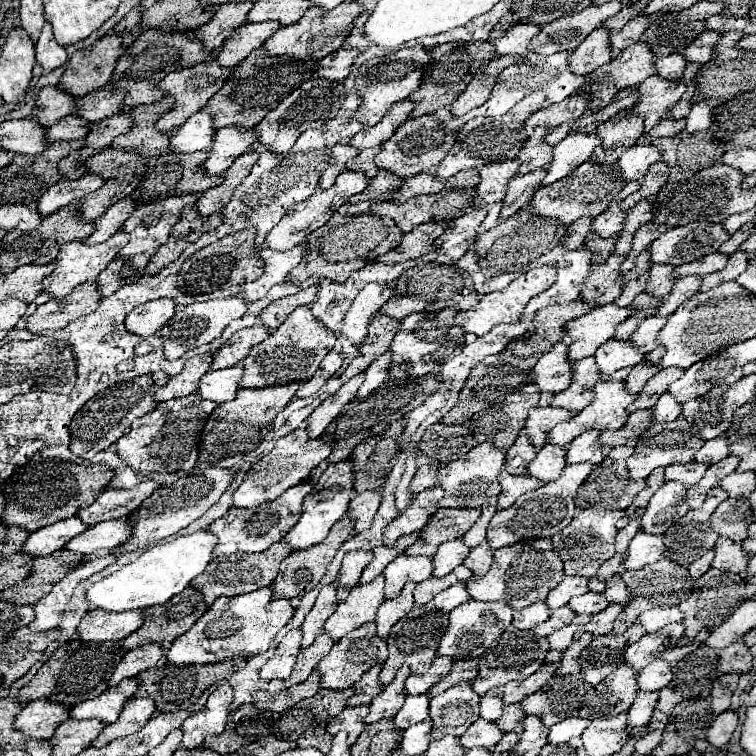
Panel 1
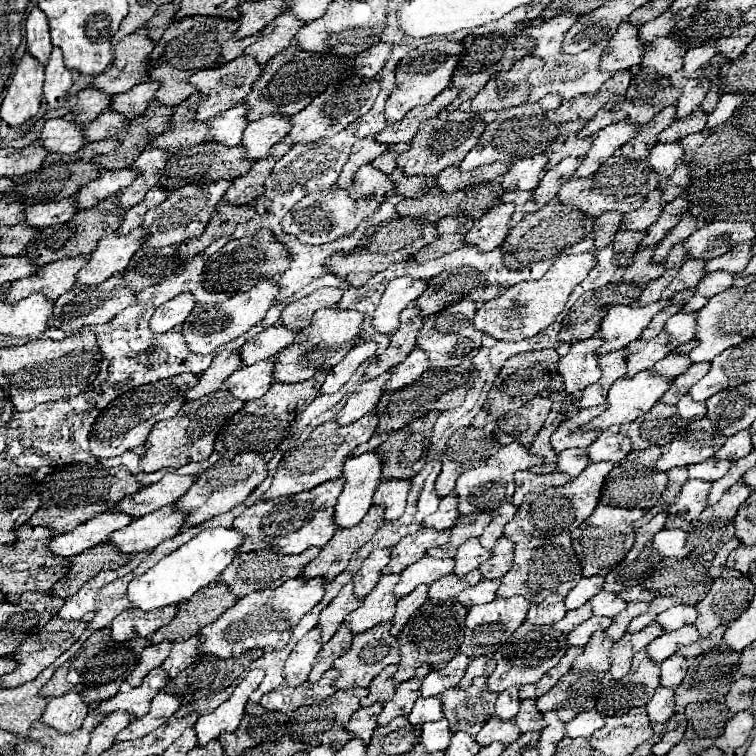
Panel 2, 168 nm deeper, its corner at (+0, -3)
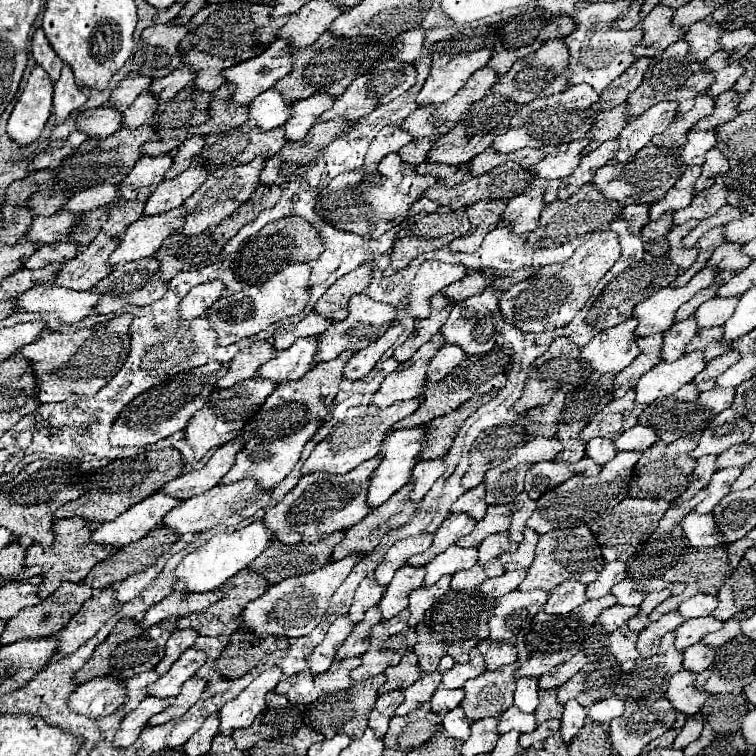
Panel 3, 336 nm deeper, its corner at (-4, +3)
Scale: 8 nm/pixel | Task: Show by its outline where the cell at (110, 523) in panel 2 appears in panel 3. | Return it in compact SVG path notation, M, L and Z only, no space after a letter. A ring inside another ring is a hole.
M157 492L123 512L119 518L101 526L97 524L97 530L91 532L91 538L101 544L127 546L129 542L137 542L139 538L145 538L145 534L149 534L151 530L159 528L165 514L169 514L169 510L177 508L177 504L181 502L183 500L179 498Z

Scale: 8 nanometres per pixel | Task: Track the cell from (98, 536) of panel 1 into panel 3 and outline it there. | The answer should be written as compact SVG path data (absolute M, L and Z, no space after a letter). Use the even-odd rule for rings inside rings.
M243 478L239 482L233 482L233 484L221 484L221 486L215 486L199 496L193 496L189 500L185 500L181 506L173 508L163 524L165 528L171 528L173 532L177 532L179 536L183 534L199 534L199 532L205 532L213 526L237 526L239 522L243 522L245 518L251 518L255 516L259 510L267 508L271 504L273 496L271 496L271 488L261 488L259 482L255 478Z

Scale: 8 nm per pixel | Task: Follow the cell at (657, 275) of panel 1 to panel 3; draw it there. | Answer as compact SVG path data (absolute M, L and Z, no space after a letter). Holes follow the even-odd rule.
M723 242L711 256L709 266L717 266L719 270L743 270L751 262L751 258L747 254L743 254L741 248L743 246L739 246L739 244Z

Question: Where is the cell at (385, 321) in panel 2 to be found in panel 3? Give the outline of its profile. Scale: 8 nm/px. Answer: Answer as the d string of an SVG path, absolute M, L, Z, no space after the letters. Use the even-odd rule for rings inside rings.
M425 262L415 276L409 290L409 312L415 318L427 318L431 312L431 296L441 292L445 286L467 276L467 266L445 264L445 262Z

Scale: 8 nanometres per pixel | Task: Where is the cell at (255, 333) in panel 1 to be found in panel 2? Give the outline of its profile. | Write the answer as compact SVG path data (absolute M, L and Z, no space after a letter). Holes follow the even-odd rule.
M271 326L265 328L263 332L255 334L249 342L245 342L239 350L241 354L241 362L243 364L255 364L259 360L271 358L275 354L279 354L285 346L289 346L295 338L293 330L287 330L283 326Z

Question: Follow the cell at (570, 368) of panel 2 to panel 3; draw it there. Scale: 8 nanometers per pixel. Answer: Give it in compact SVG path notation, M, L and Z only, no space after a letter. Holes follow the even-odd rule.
M629 318L623 324L617 324L613 328L599 332L587 346L581 346L581 356L589 364L589 370L595 374L607 374L607 372L617 374L625 366L629 366L633 362L633 358L637 358L637 354L639 354L639 346L637 346L639 336L633 334L633 328L637 328L637 320Z

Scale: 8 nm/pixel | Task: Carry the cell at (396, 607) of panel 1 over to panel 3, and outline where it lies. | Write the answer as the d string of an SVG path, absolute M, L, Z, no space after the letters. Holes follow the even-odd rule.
M443 576L435 586L421 586L417 590L411 592L409 596L409 610L411 610L411 616L409 616L409 626L417 626L425 612L443 596L449 592L449 582L451 582L451 576Z

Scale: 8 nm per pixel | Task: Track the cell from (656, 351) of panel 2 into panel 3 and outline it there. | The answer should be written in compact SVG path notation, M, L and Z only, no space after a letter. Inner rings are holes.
M689 316L687 320L675 322L671 330L665 332L665 342L663 342L663 358L673 362L685 356L685 348L691 342L691 338L697 334L697 320L695 316Z

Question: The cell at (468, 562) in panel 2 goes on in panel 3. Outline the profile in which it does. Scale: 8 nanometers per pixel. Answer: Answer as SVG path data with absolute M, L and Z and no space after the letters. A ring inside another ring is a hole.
M507 532L501 534L491 534L485 538L485 542L479 546L479 564L487 564L489 560L515 550L517 544L509 538Z

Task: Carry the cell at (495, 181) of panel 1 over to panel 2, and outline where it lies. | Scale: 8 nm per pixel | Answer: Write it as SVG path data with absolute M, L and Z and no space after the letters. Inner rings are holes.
M543 154L519 160L517 164L513 164L503 174L503 182L501 182L503 190L511 192L511 190L531 190L531 188L535 188L539 178L545 174L545 162L547 162L547 156L543 156Z

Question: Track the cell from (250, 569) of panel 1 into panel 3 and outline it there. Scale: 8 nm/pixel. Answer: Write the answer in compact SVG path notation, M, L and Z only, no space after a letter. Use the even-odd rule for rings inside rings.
M333 532L321 542L299 542L299 544L281 544L273 542L259 558L257 572L269 578L271 584L277 584L289 576L301 576L323 568L333 554L333 548L345 538L345 532Z

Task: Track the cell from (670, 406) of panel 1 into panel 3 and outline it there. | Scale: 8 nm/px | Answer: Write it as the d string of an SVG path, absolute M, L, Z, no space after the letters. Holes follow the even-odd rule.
M713 388L713 390L701 392L699 402L705 404L707 408L711 408L715 414L719 414L731 406L733 392L735 392L735 388Z

